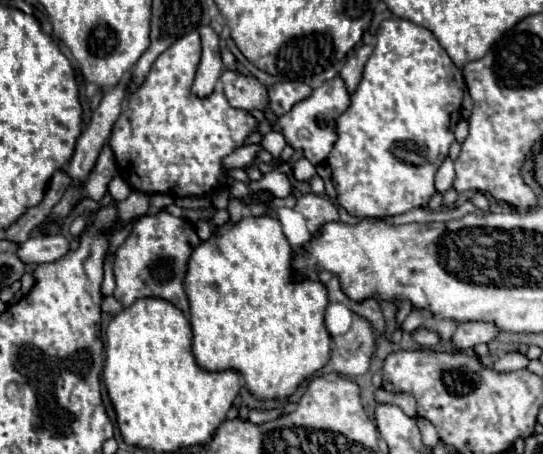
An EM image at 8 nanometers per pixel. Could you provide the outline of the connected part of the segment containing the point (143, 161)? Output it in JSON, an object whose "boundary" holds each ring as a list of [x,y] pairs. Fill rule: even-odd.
{"boundary":[[[190,32],[180,40],[176,40],[168,50],[164,50],[156,58],[144,84],[134,94],[130,94],[128,100],[122,104],[122,114],[112,128],[110,146],[116,156],[120,176],[134,190],[142,190],[150,194],[164,192],[172,196],[200,196],[220,186],[232,184],[230,180],[228,184],[218,182],[224,172],[220,160],[222,156],[234,152],[244,144],[244,138],[256,130],[256,120],[248,112],[232,108],[220,90],[216,90],[212,96],[204,100],[194,98],[190,94],[190,86],[192,86],[198,62],[200,62],[200,34]]]}

